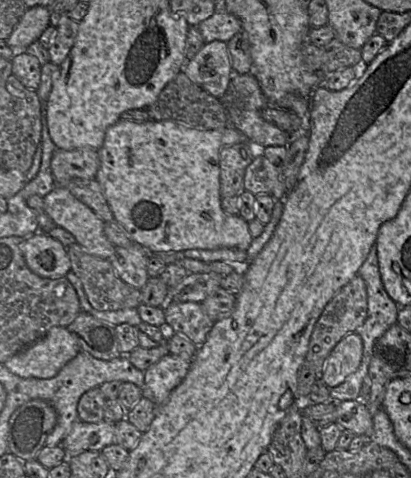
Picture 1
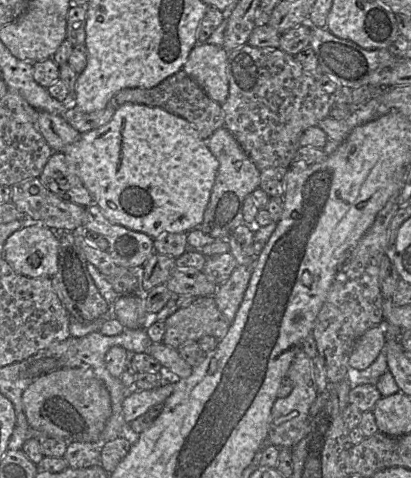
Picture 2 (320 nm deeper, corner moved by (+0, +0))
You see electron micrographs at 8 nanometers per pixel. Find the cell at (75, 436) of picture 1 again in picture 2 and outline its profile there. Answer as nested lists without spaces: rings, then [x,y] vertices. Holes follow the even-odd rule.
[[[176,382],[166,384],[152,390],[131,390],[122,404],[125,421],[130,424],[138,417],[147,414],[154,406],[164,404],[173,393]]]

